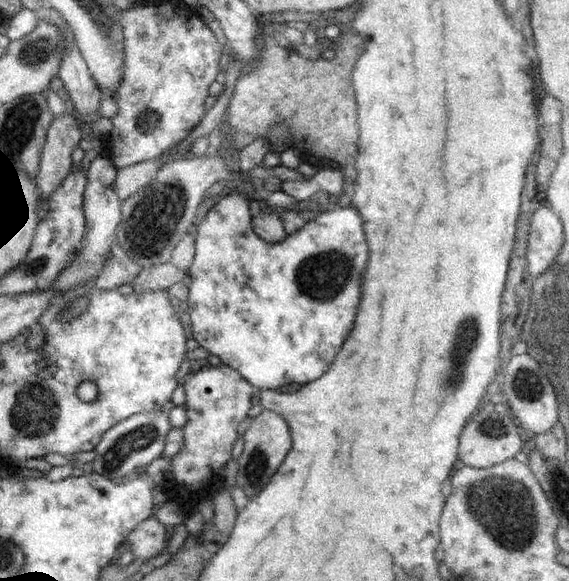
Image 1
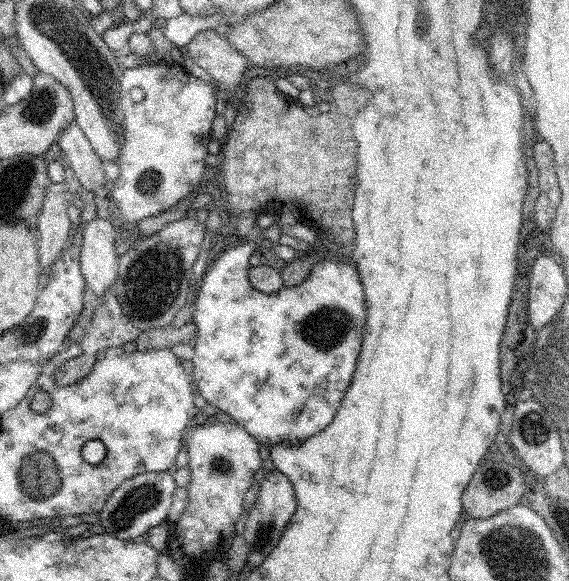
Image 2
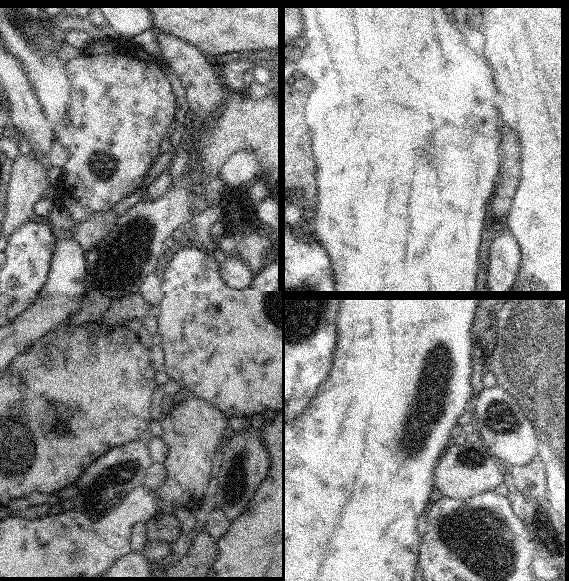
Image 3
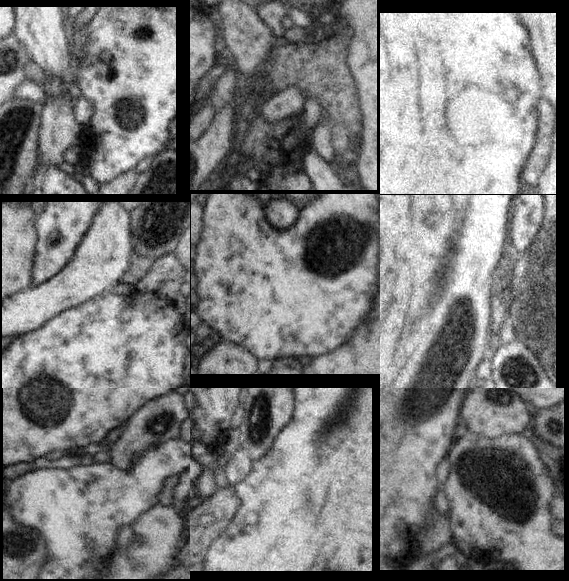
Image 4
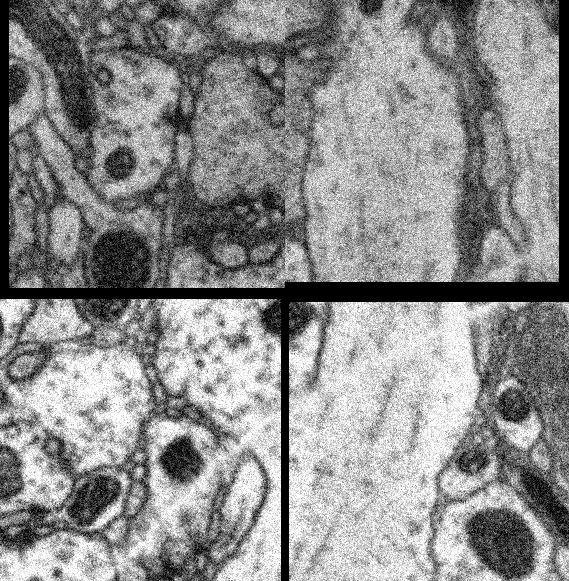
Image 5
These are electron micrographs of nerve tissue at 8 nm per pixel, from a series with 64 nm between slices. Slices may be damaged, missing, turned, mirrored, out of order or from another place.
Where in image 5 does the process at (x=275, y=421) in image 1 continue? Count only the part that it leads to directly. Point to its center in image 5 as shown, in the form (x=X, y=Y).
(x=244, y=498)

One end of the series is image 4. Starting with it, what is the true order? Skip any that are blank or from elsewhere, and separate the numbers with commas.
4, 3, 1, 2, 5

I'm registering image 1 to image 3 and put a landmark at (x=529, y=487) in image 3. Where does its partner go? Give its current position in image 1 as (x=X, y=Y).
(x=553, y=458)

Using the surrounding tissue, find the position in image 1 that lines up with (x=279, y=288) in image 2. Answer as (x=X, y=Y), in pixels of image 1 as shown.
(x=276, y=233)

